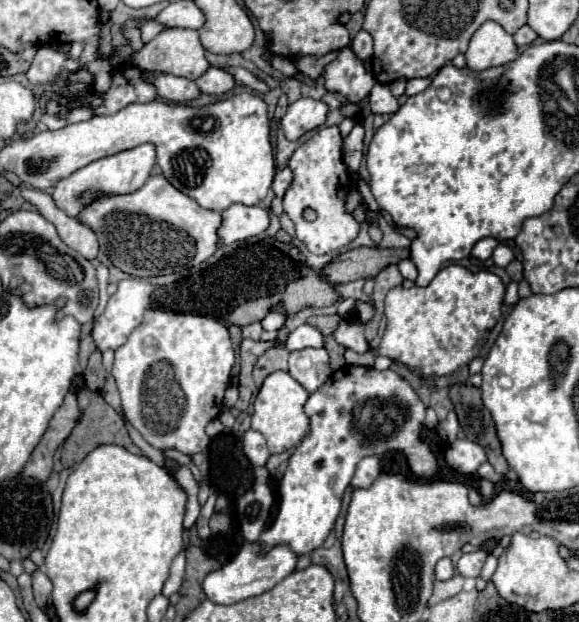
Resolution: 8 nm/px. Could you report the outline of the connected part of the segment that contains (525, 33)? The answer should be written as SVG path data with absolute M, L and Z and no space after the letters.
M528 25L520 27L520 29L514 33L514 41L516 41L518 47L520 47L520 45L530 45L530 43L534 43L536 39L538 39L538 35L536 35Z

